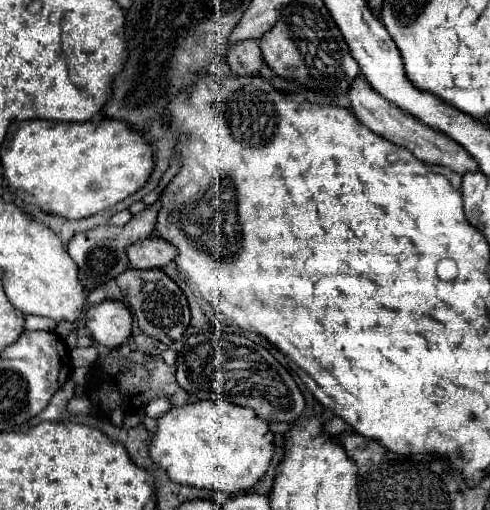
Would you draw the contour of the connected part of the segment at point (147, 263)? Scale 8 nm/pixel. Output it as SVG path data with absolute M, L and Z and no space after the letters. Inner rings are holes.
M149 237L131 245L127 249L127 255L133 269L161 269L177 257L177 249L161 237Z

